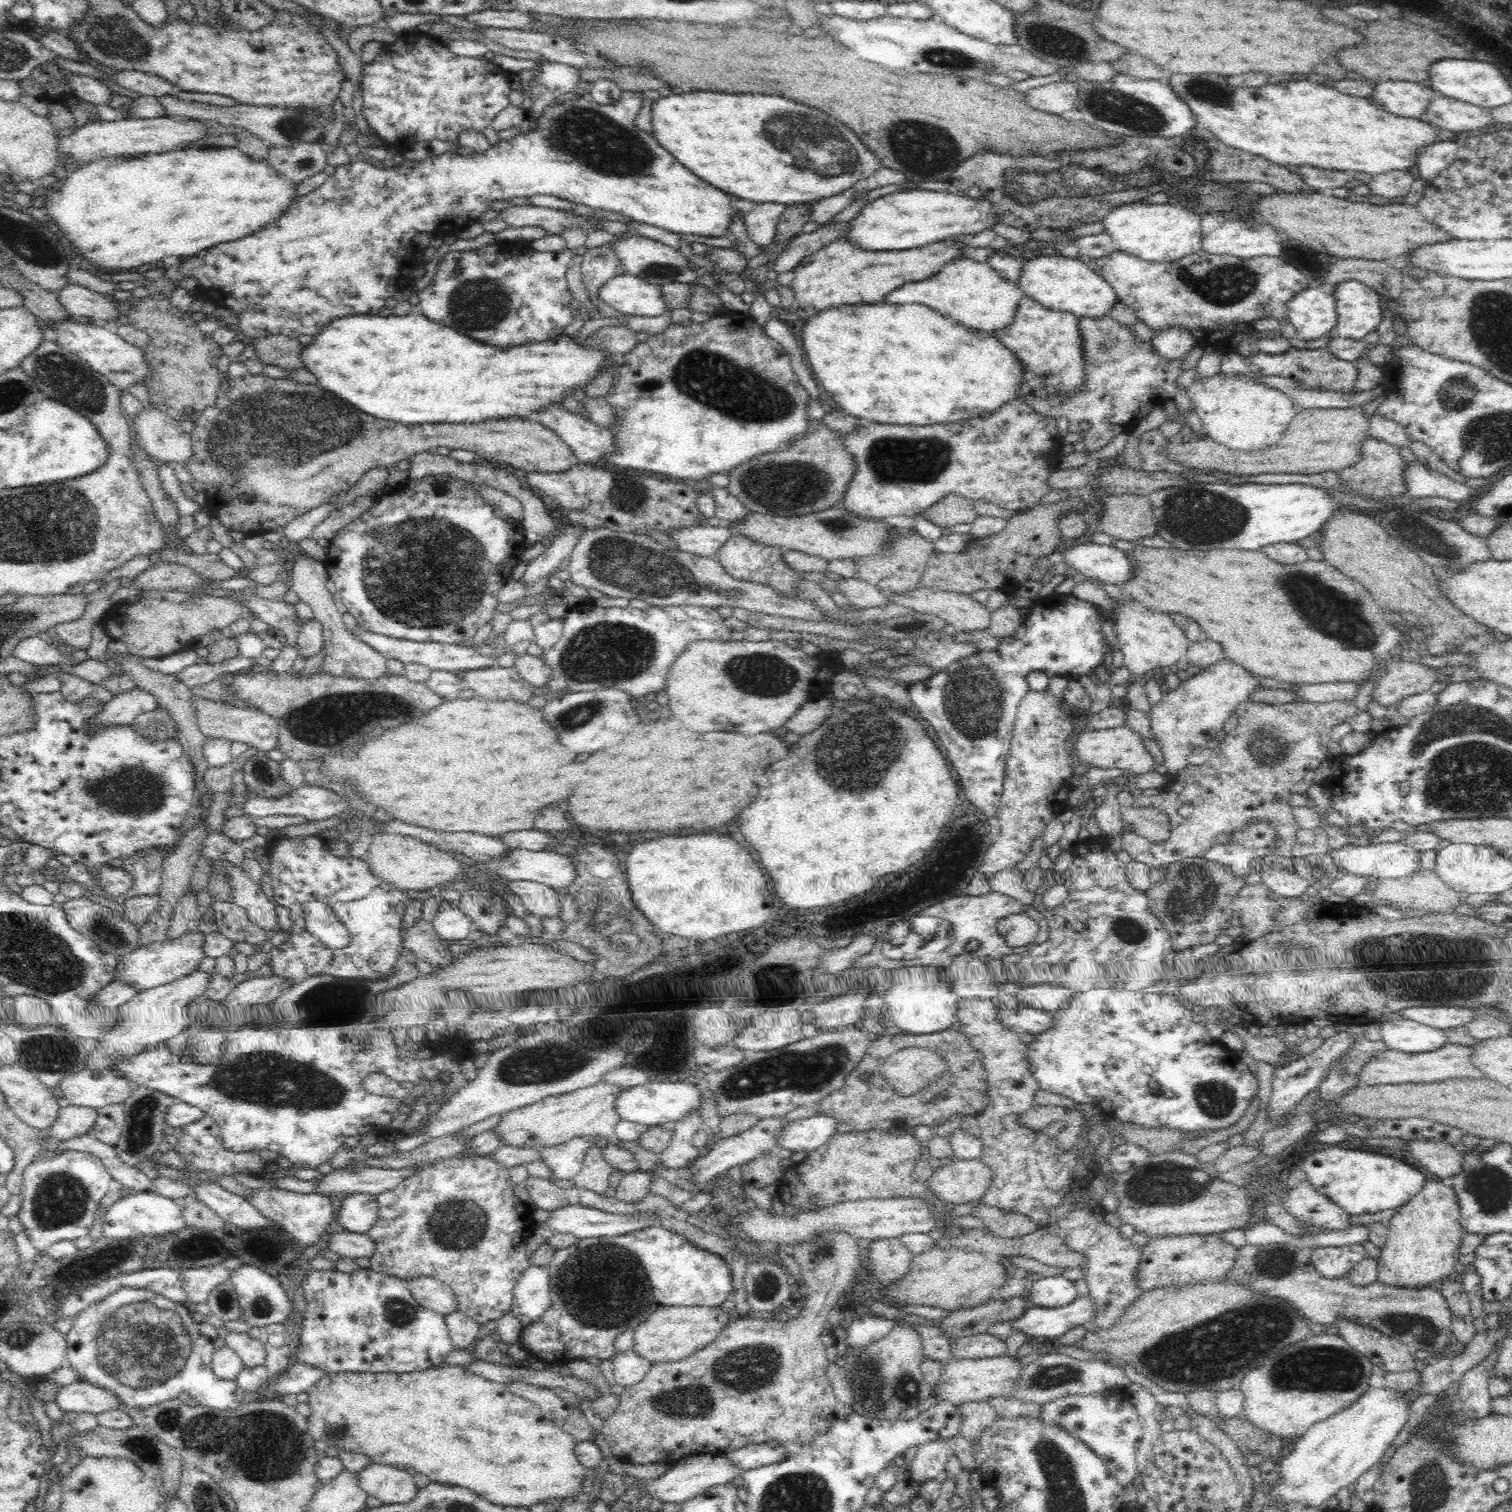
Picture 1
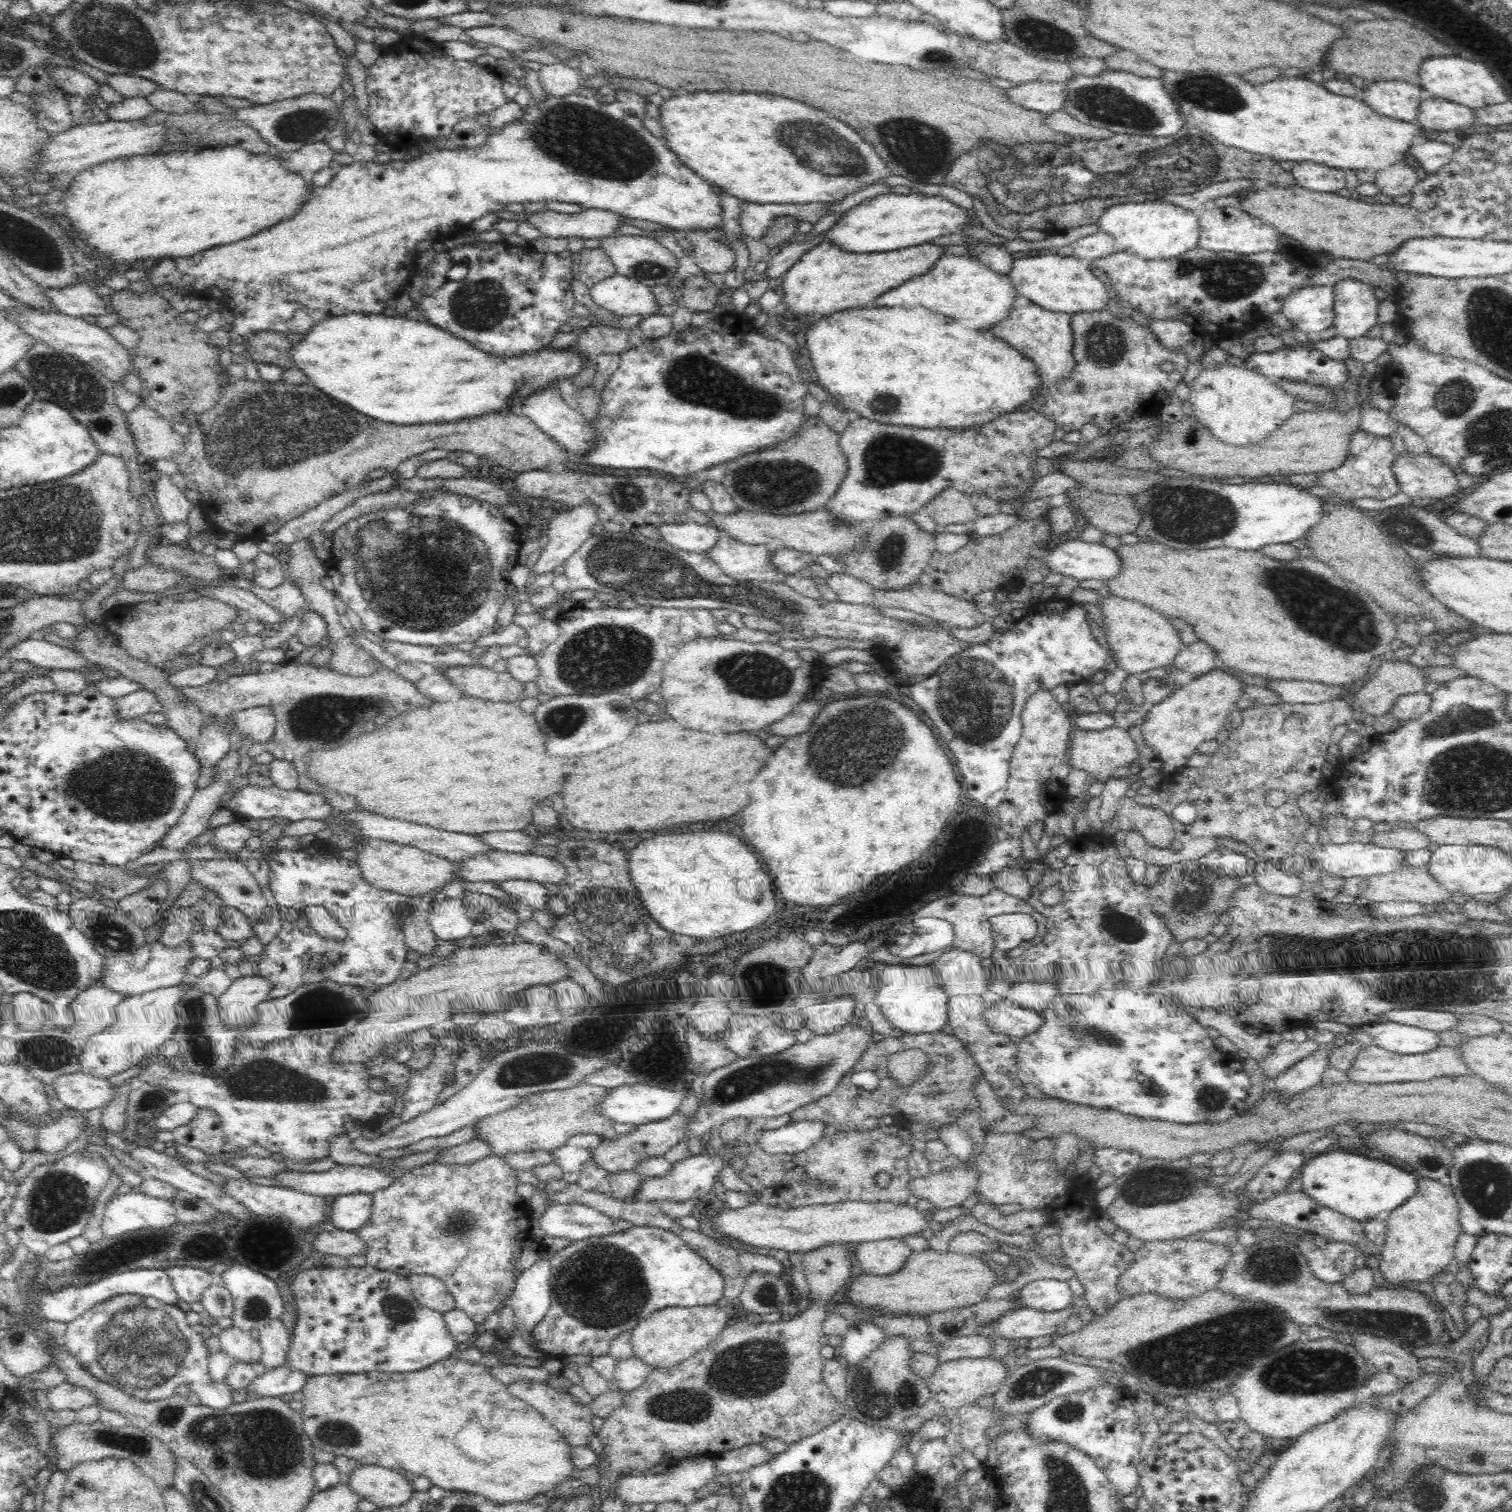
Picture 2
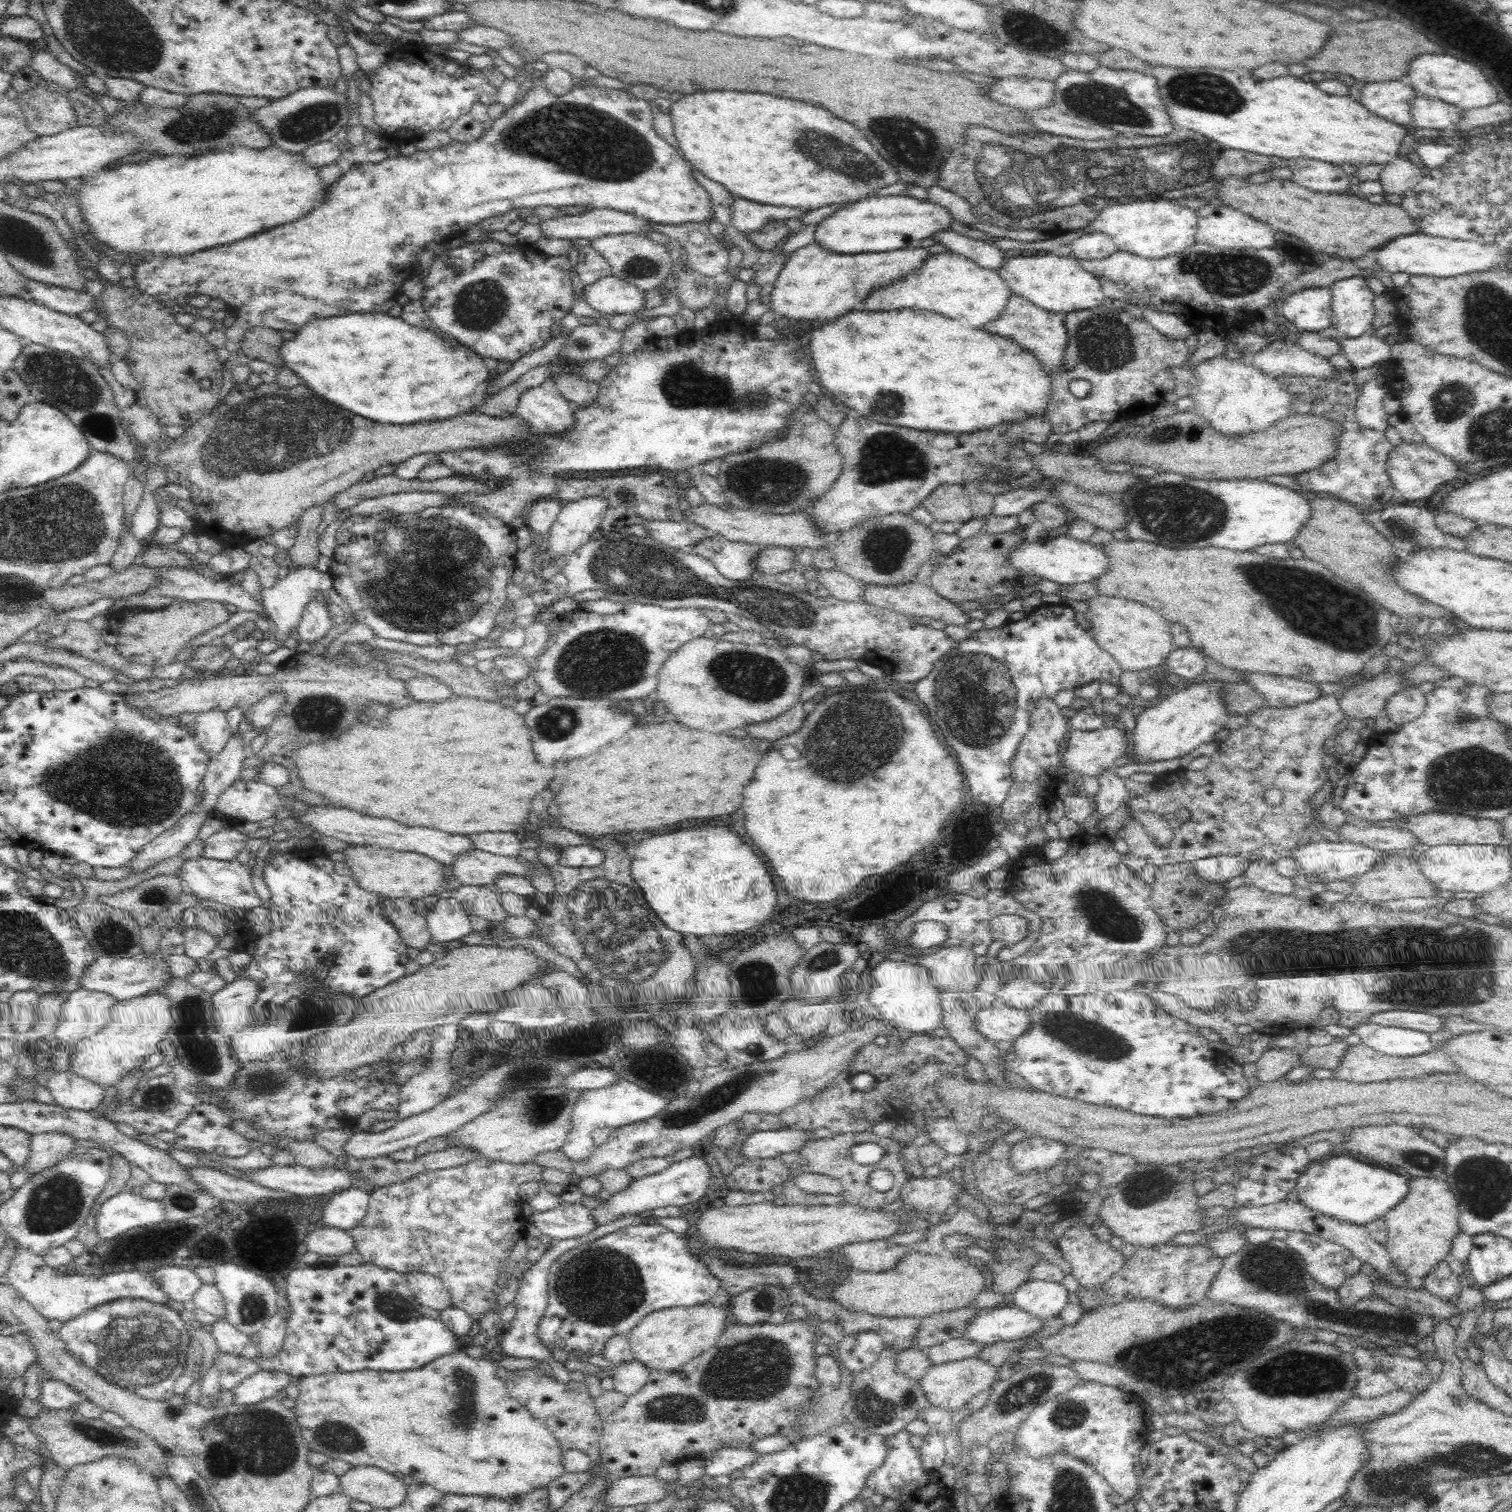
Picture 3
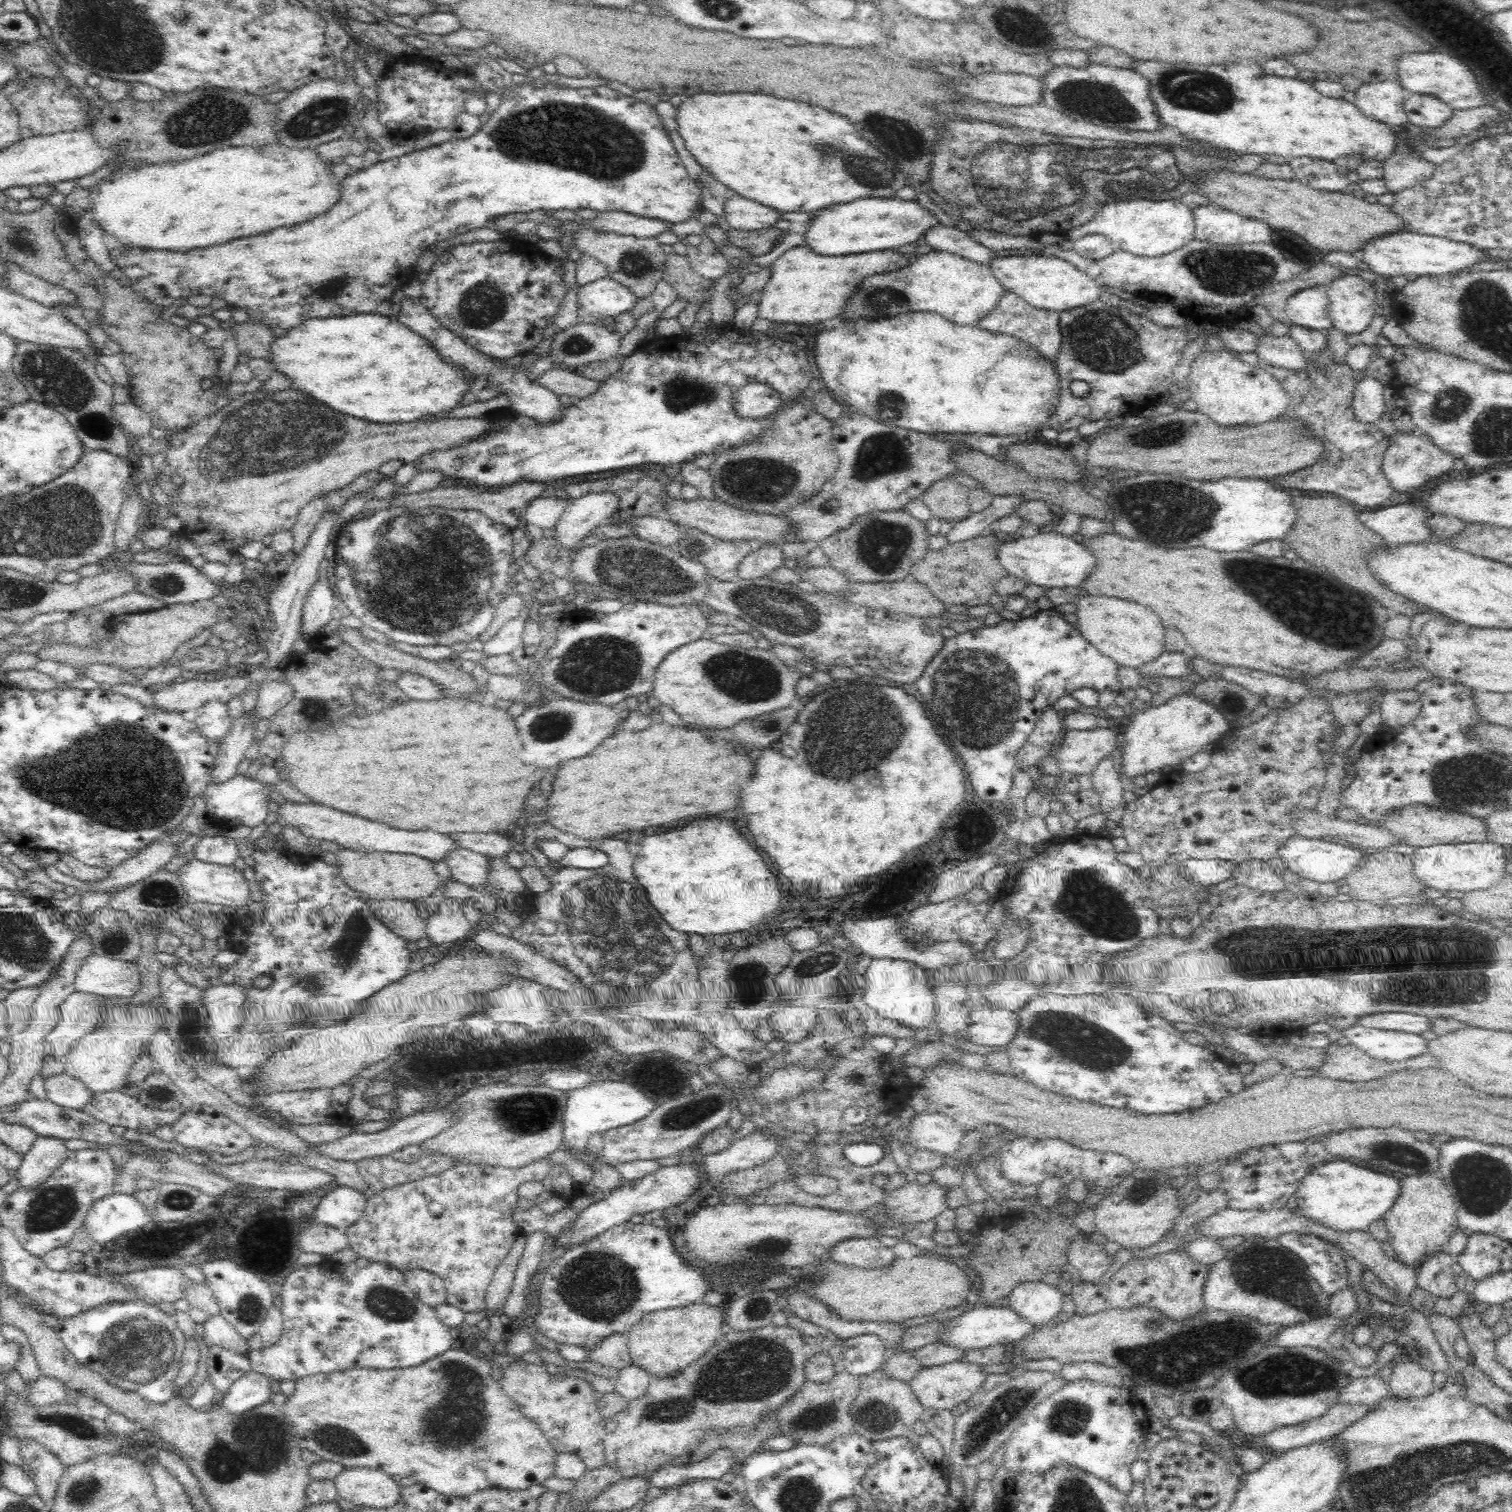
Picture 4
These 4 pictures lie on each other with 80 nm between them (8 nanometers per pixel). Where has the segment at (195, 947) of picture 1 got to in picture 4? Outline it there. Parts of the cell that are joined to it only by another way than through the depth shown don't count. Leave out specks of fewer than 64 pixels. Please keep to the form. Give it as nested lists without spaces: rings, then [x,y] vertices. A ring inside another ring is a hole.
[[[90,955],[75,976],[75,990],[99,997],[132,997],[140,988],[137,962]]]

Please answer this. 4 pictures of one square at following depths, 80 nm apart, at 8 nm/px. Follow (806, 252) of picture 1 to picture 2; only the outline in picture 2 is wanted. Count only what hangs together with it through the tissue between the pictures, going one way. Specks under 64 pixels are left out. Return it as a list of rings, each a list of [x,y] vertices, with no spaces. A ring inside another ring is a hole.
[[[822,235],[816,236],[807,242],[798,241],[793,238],[780,252],[778,252],[766,266],[765,279],[782,277],[784,272],[790,269],[808,250],[822,242]]]

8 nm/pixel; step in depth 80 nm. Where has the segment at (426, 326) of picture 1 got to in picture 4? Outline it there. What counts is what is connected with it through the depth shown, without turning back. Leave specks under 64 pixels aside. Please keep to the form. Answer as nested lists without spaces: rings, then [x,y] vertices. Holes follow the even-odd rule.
[[[376,312],[376,314],[356,314],[356,316],[346,316],[346,318],[312,318],[302,321],[302,324],[298,324],[295,328],[289,329],[285,336],[276,338],[272,342],[270,351],[270,363],[274,365],[275,370],[280,371],[282,375],[290,379],[290,383],[292,383],[291,388],[310,394],[312,398],[316,398],[318,402],[324,402],[326,406],[334,408],[336,412],[342,412],[342,414],[348,414],[348,416],[354,416],[354,418],[364,419],[365,421],[381,425],[396,425],[418,421],[420,416],[438,414],[438,412],[456,408],[458,400],[462,400],[462,394],[466,394],[466,390],[468,390],[462,371],[456,367],[452,368],[452,365],[448,365],[448,363],[442,362],[438,358],[436,350],[432,346],[428,346],[428,342],[424,338],[414,334],[406,326],[402,326],[402,323],[394,315],[388,317],[379,315]]]

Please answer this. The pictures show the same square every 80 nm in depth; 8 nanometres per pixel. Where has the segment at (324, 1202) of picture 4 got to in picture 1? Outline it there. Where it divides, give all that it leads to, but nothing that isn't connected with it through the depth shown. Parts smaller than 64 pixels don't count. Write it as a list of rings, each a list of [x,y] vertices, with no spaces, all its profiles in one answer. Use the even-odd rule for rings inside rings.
[[[352,1194],[336,1200],[336,1219],[344,1231],[366,1234],[376,1222],[377,1196]]]

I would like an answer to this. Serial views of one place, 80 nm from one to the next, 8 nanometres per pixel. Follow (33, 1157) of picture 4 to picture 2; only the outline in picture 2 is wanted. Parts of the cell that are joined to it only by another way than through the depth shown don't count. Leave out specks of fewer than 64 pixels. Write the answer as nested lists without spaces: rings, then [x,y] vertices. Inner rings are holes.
[[[67,1109],[65,1117],[37,1129],[36,1152],[53,1158],[64,1152],[81,1133],[86,1120],[80,1111]]]

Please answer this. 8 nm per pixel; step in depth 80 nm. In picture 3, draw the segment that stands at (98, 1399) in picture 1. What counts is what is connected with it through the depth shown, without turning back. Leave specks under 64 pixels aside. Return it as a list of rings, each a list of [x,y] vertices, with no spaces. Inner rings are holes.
[[[52,1378],[40,1382],[39,1392],[38,1405],[41,1409],[76,1407],[78,1402],[85,1399],[82,1393],[71,1389],[65,1382]]]

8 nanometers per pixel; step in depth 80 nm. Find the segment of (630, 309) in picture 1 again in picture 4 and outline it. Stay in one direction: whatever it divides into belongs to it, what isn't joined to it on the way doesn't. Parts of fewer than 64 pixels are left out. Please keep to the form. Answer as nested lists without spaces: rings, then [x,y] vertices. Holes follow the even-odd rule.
[[[608,277],[580,286],[576,296],[580,318],[592,321],[615,318],[637,301],[628,287]]]

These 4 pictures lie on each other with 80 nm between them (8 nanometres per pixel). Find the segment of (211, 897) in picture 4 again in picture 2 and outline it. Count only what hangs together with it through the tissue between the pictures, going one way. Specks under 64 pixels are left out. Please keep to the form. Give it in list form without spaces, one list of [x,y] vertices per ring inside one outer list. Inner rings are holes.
[[[212,858],[212,860],[188,860],[190,878],[202,886],[202,889],[216,892],[224,905],[238,909],[247,922],[255,923],[260,914],[269,915],[270,906],[262,897],[260,885],[253,874],[246,869],[243,861],[237,859]]]

